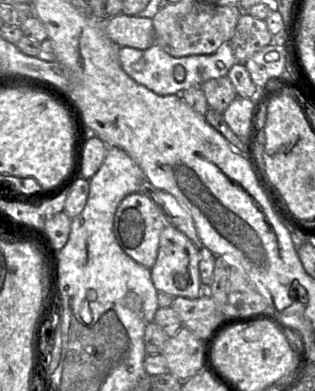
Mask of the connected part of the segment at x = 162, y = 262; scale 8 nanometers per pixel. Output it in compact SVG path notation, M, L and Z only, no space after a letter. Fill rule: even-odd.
M165 226L160 234L156 262L150 269L152 282L159 292L173 298L199 298L204 293L199 273L200 250L181 231Z

